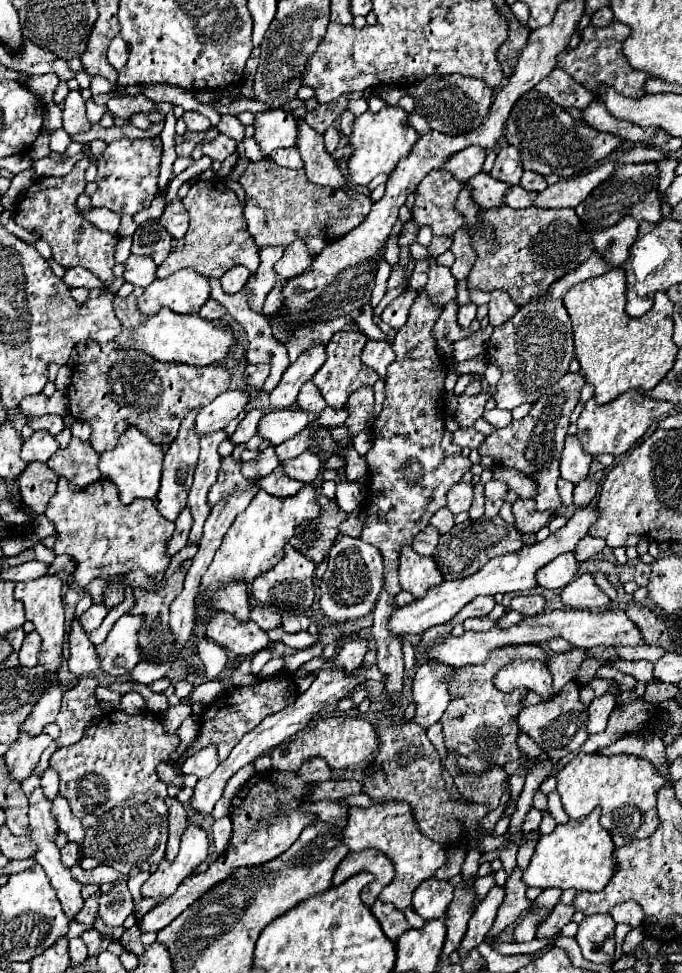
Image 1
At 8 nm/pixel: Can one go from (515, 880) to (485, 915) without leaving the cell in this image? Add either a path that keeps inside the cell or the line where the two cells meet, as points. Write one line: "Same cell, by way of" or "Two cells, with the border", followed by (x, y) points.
Two cells, with the border (484, 942), (489, 929), (494, 925), (499, 905), (502, 905), (505, 898), (504, 888)

